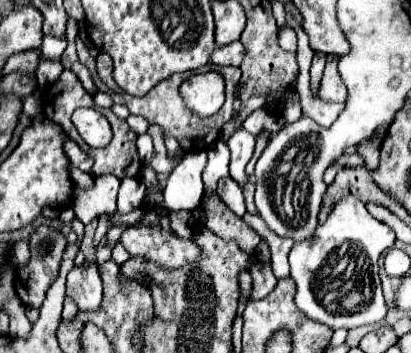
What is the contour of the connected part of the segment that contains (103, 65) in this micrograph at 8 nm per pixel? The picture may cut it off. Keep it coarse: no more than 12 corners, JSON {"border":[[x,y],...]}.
{"border":[[107,53],[96,58],[98,76],[109,89],[119,91],[112,77],[113,62]]}

